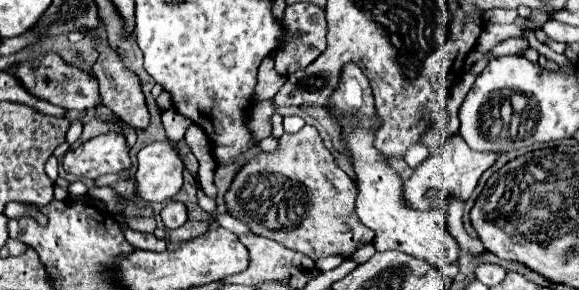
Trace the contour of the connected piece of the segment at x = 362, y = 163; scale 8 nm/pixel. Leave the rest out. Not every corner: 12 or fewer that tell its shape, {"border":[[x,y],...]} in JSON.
{"border":[[346,64],[334,92],[358,174],[356,214],[376,250],[436,268],[460,260],[442,210],[402,204],[402,180],[374,148],[372,88]]}

